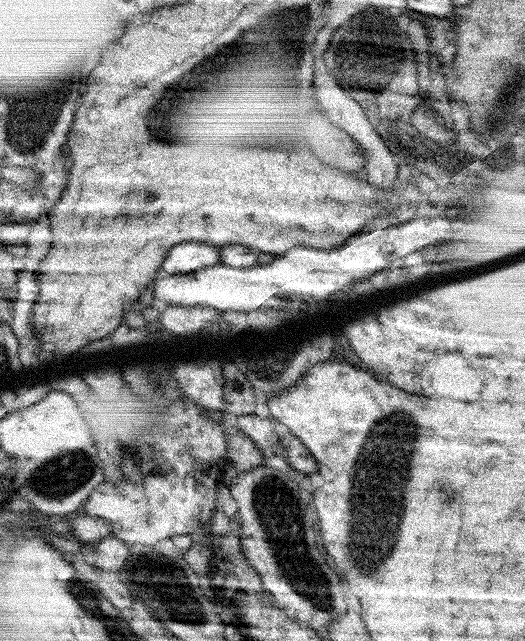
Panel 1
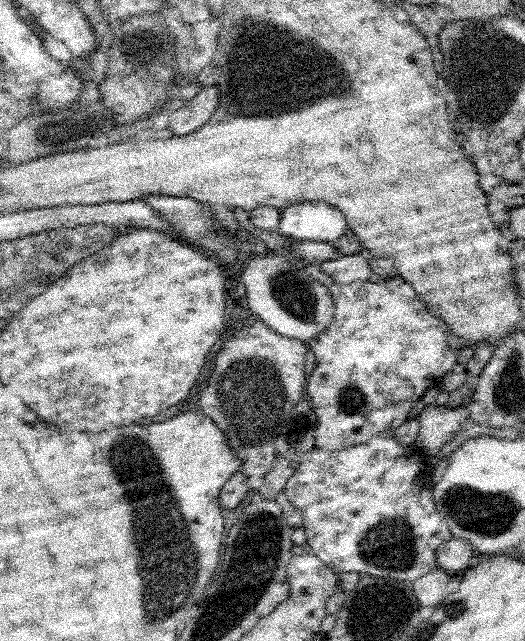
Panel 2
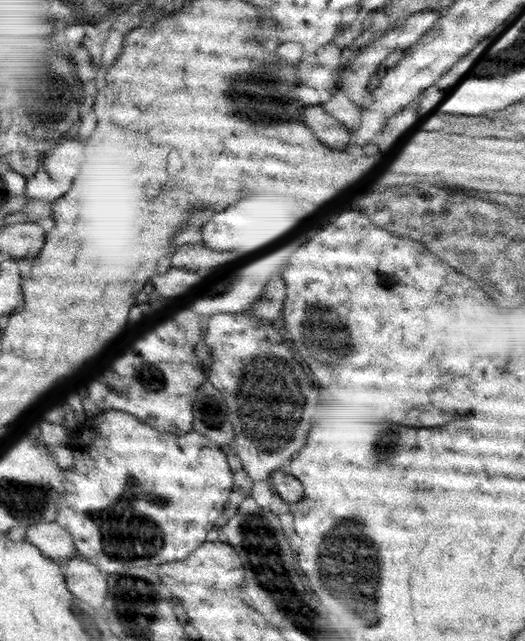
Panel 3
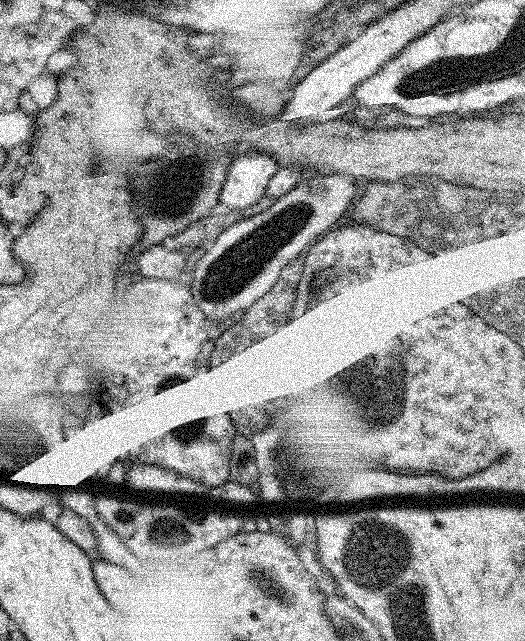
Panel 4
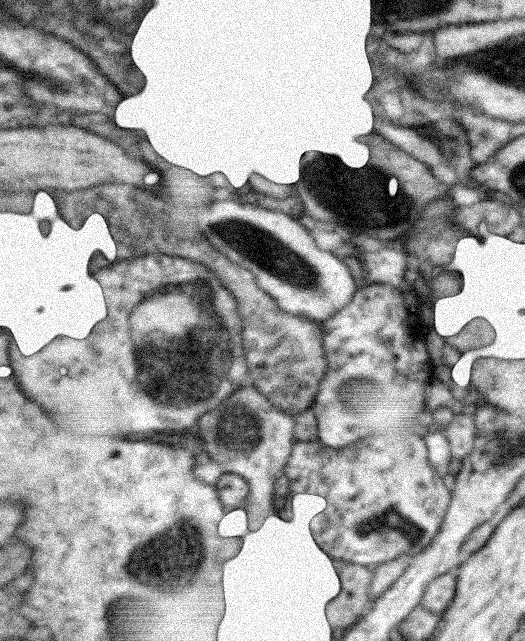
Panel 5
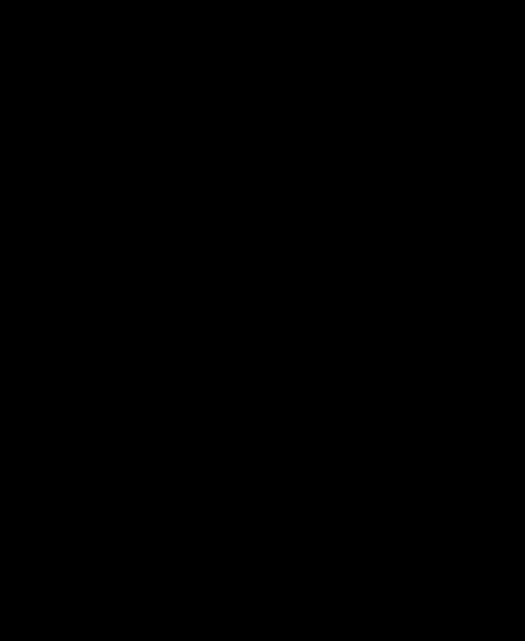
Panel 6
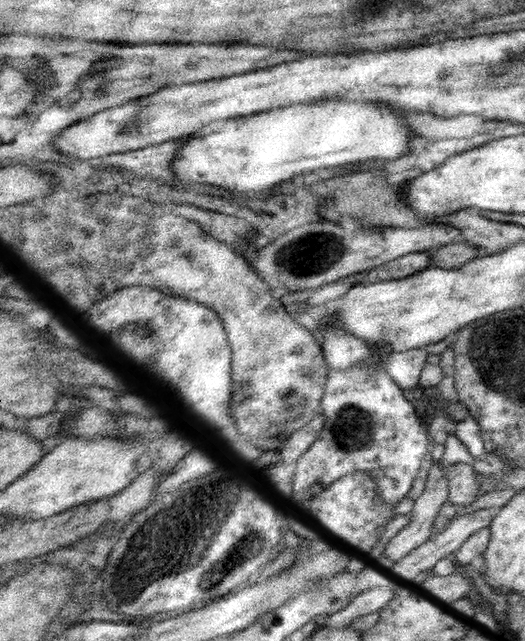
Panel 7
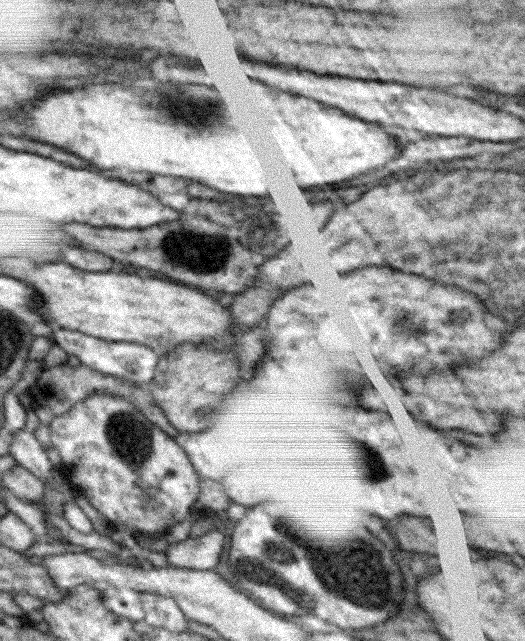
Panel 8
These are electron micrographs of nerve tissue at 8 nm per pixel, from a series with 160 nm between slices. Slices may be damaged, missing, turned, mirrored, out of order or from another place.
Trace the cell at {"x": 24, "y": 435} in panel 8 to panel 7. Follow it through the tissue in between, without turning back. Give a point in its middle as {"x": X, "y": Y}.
{"x": 427, "y": 507}

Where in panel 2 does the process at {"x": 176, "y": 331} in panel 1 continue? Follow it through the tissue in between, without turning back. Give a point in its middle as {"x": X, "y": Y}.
{"x": 346, "y": 270}

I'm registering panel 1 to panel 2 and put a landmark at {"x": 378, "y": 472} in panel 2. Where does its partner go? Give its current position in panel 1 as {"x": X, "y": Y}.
{"x": 151, "y": 429}

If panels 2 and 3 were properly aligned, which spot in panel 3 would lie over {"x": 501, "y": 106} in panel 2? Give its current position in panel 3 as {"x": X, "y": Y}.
{"x": 34, "y": 118}

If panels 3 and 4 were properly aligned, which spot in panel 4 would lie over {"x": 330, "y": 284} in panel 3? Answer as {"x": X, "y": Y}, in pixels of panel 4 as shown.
{"x": 345, "y": 278}

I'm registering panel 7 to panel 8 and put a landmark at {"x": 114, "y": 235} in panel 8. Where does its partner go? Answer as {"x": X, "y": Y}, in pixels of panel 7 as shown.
{"x": 387, "y": 240}

